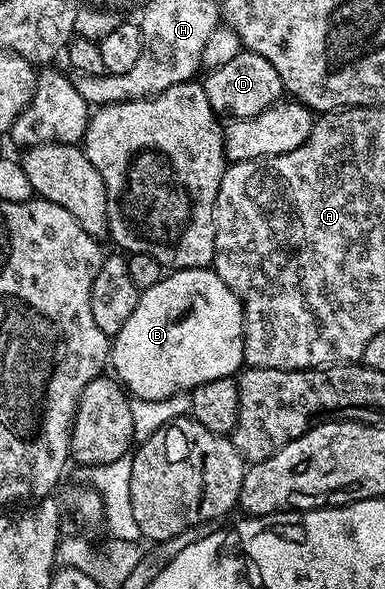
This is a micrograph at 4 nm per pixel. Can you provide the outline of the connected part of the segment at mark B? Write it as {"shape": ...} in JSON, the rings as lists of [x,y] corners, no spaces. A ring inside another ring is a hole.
{"shape":[[[185,267],[173,270],[165,274],[164,278],[158,281],[158,285],[150,285],[150,289],[140,292],[140,300],[130,313],[130,321],[122,325],[122,329],[111,340],[110,343],[110,367],[114,372],[115,378],[137,399],[165,399],[176,391],[188,391],[202,385],[204,382],[218,381],[220,378],[235,376],[237,372],[245,366],[244,362],[244,305],[240,298],[216,276],[215,270],[202,267]]]}

